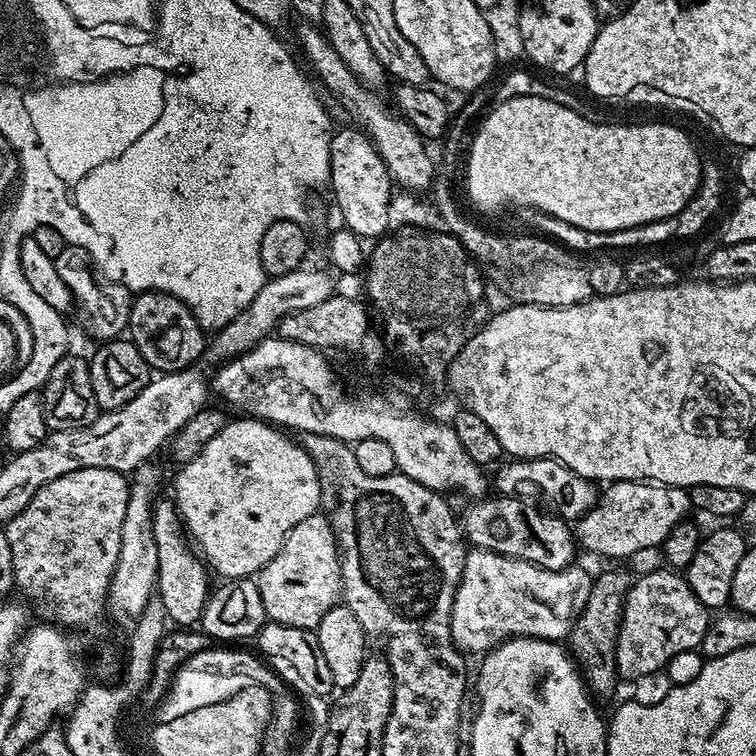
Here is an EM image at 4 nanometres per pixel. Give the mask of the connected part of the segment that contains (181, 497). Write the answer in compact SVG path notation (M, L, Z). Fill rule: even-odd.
M255 418L229 419L224 428L206 442L206 450L183 465L172 484L171 499L190 537L197 544L203 563L224 580L252 578L282 550L290 530L302 518L317 515L320 503L320 479L316 464L303 443L291 440L279 427Z

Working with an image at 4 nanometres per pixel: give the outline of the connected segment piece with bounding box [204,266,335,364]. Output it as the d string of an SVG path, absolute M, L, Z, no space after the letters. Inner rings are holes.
M311 266L267 279L262 290L255 296L254 302L248 304L242 314L236 315L227 326L215 333L214 342L211 341L205 351L205 361L220 364L248 352L253 346L267 339L279 327L282 318L328 300L334 291L334 284L329 274L319 272Z

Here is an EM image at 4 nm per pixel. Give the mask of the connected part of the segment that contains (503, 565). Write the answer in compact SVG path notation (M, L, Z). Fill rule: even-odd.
M481 548L469 551L464 558L464 569L452 607L453 644L465 654L484 654L513 636L563 641L586 606L594 579L593 573L576 567L547 572L537 564Z

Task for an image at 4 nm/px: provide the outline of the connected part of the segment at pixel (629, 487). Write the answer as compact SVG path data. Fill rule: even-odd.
M617 480L609 483L608 488L599 493L596 504L589 512L575 521L574 539L581 549L597 552L600 556L609 556L612 562L629 558L636 550L647 547L661 547L664 539L670 534L674 526L689 515L690 505L687 491L683 488L661 486L655 482L641 482L639 480Z

